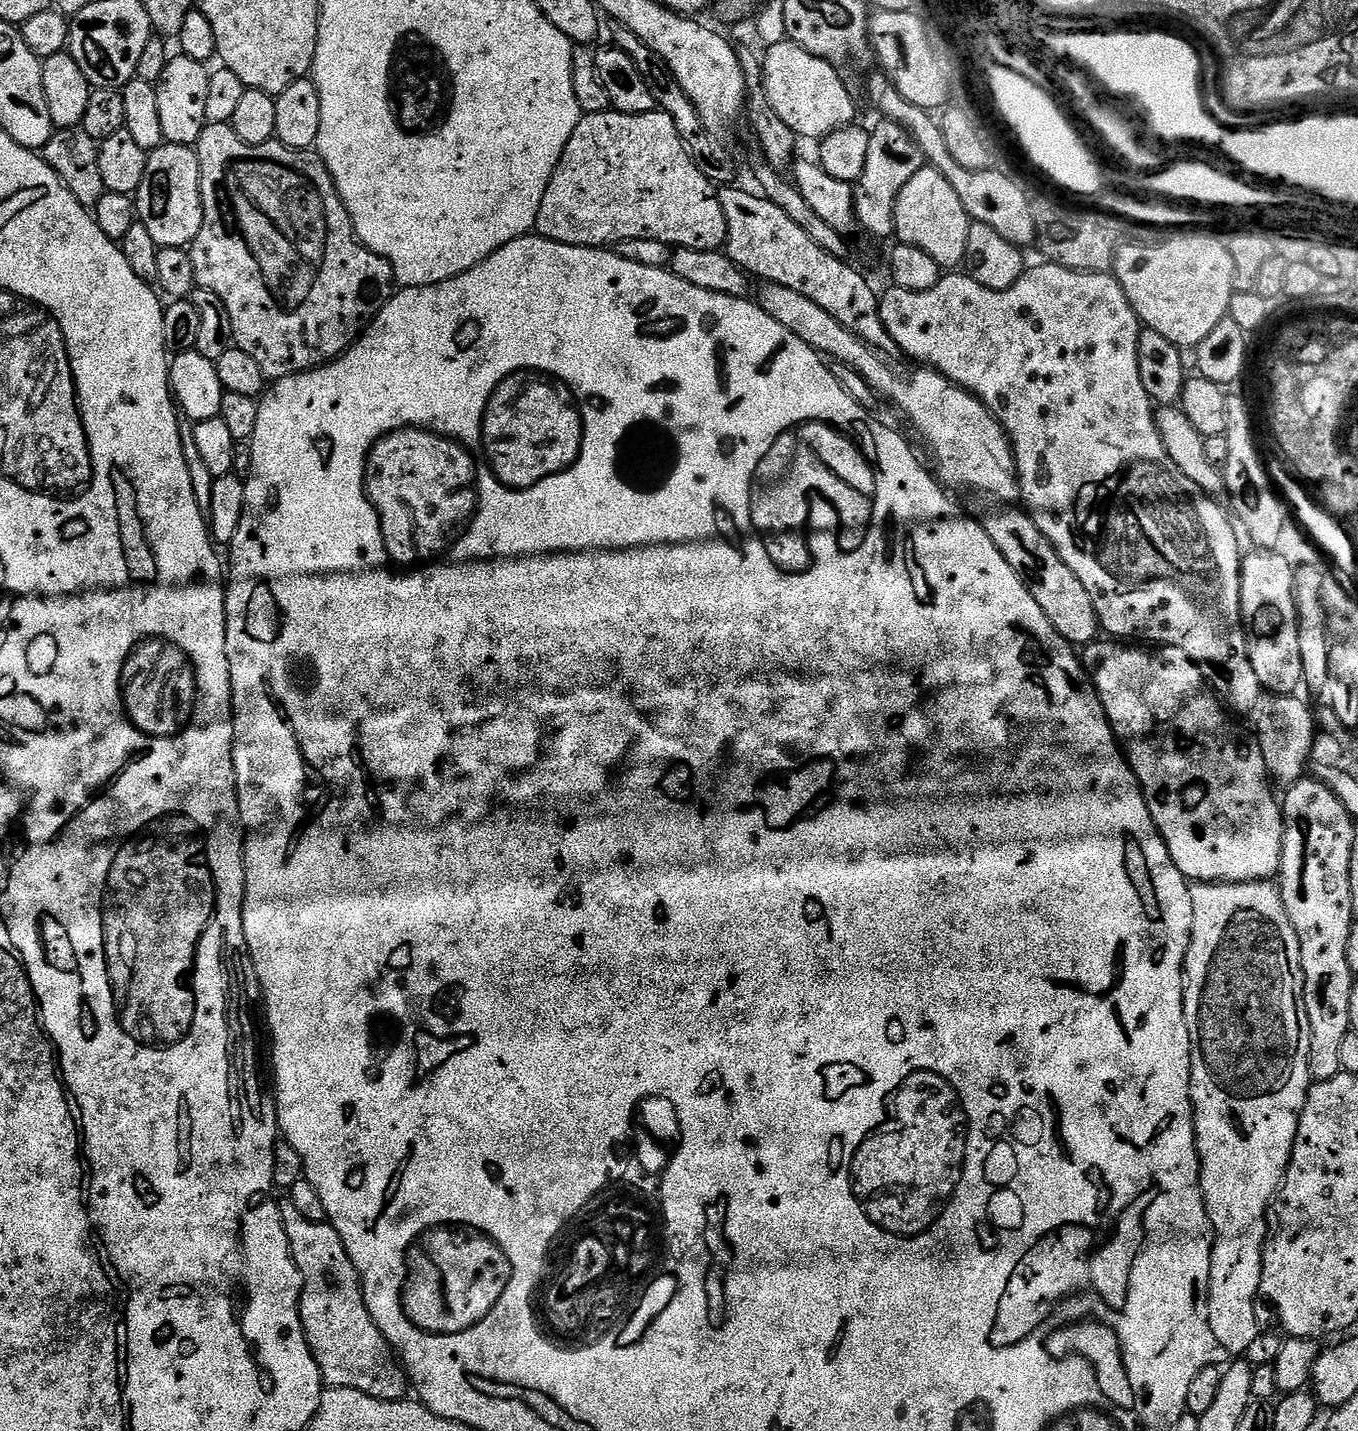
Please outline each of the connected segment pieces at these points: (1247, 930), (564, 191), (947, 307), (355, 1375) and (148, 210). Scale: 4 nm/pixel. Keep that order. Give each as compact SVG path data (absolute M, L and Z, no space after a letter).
M1255 880L1249 884L1202 884L1193 883L1190 887L1190 902L1194 906L1194 922L1192 923L1192 937L1188 953L1184 959L1184 1017L1186 1026L1190 1030L1190 1046L1192 1047L1192 1118L1196 1121L1196 1152L1200 1155L1200 1189L1204 1195L1204 1205L1208 1211L1208 1223L1214 1233L1215 1240L1212 1245L1212 1265L1210 1266L1210 1282L1208 1283L1208 1321L1210 1330L1214 1330L1214 1338L1221 1349L1228 1352L1244 1352L1256 1340L1256 1320L1258 1321L1258 1297L1260 1294L1260 1283L1262 1282L1262 1258L1264 1257L1264 1241L1270 1232L1269 1221L1264 1221L1264 1215L1269 1215L1270 1205L1277 1195L1278 1189L1284 1183L1284 1175L1288 1169L1288 1163L1294 1150L1294 1138L1298 1130L1298 1122L1302 1110L1306 1106L1308 1089L1313 1083L1312 1075L1308 1069L1308 1055L1310 1054L1310 1028L1306 1024L1296 1026L1298 1020L1298 973L1300 970L1300 947L1298 946L1298 934L1294 934L1294 926L1290 926L1290 918L1286 914L1286 906L1280 897L1280 889L1275 883Z
M615 110L581 115L550 186L546 186L535 231L548 240L579 248L604 248L624 240L650 238L678 248L718 252L728 242L717 185L692 160L675 130L674 119L661 110L637 116Z
M1043 263L1037 268L1029 267L1024 275L1018 278L1018 282L1014 282L1014 286L1001 292L974 282L967 274L941 275L934 287L921 292L889 287L889 292L880 296L882 322L890 338L894 338L905 357L917 360L917 365L941 372L947 380L953 380L959 388L964 388L973 396L977 396L998 418L998 422L1012 441L1016 454L1016 476L1020 480L1020 500L1023 507L1031 516L1034 526L1038 526L1038 530L1042 530L1042 534L1046 534L1046 538L1056 547L1062 562L1070 566L1070 570L1078 574L1078 582L1086 586L1086 594L1090 594L1094 602L1101 629L1112 638L1133 636L1136 639L1133 641L1136 642L1182 650L1182 654L1186 654L1195 664L1199 664L1205 680L1212 685L1221 701L1233 713L1255 713L1261 703L1259 700L1262 689L1258 682L1258 674L1254 674L1254 666L1250 666L1248 661L1248 636L1244 632L1242 622L1242 551L1240 552L1240 540L1236 537L1237 525L1227 511L1224 513L1216 505L1219 503L1213 497L1207 496L1202 489L1194 486L1194 482L1190 482L1190 478L1186 478L1186 474L1182 474L1182 470L1174 466L1170 454L1166 454L1166 446L1162 446L1154 405L1146 394L1146 386L1142 386L1138 358L1142 325L1115 275L1108 272L1077 272L1075 268L1066 268L1063 264Z
M291 1202L280 1204L292 1260L300 1272L300 1321L310 1350L328 1388L358 1390L376 1400L395 1402L405 1399L410 1381L392 1345L380 1333L364 1305L364 1289L352 1265L350 1254L334 1226L302 1218Z
M163 143L148 153L142 186L134 193L139 223L150 230L157 248L188 248L202 230L204 203L200 193L200 163L195 147Z

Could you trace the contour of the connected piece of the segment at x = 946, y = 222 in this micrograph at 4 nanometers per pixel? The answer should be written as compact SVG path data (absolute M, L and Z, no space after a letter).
M925 166L922 170L918 170L918 174L914 174L914 178L910 178L910 182L906 182L906 186L902 186L902 190L896 196L894 222L896 223L894 236L899 243L909 244L930 254L930 258L934 258L934 262L938 262L941 269L952 270L955 269L952 268L955 264L963 265L970 223L968 211L962 206L962 198L954 194L954 186L950 186L950 182L946 182L946 178L936 168Z

